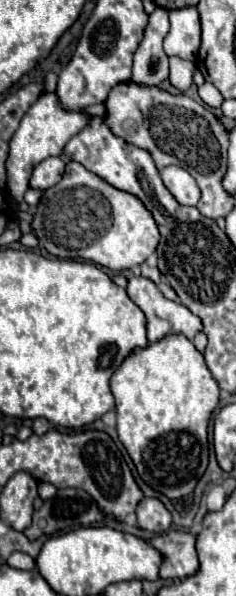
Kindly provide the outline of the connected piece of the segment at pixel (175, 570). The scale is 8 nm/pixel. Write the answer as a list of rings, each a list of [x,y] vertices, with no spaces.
[[[171,529],[153,537],[149,543],[161,551],[161,579],[187,579],[199,569],[199,557],[195,549],[197,537],[183,529]]]

